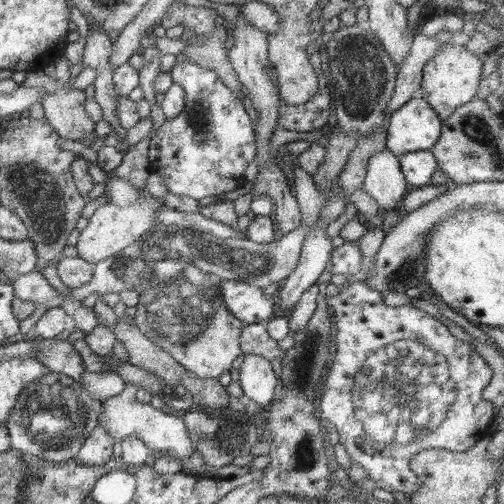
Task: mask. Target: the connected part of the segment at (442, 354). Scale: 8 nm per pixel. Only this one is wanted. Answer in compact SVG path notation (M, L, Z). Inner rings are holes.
M354 282L338 296L325 296L325 300L334 310L334 342L338 351L327 370L318 410L352 408L352 392L354 416L362 422L370 437L379 442L379 448L350 448L345 445L345 450L352 461L363 466L379 488L405 500L422 488L422 482L417 481L416 471L412 468L413 455L428 449L463 453L478 440L490 437L488 428L496 419L496 411L492 403L482 397L482 392L492 378L492 370L471 344L454 337L443 322L434 320L414 306L384 306L380 292L366 282Z

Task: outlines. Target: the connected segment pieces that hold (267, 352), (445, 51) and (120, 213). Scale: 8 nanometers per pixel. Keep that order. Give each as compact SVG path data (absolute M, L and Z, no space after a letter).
M267 322L258 324L245 324L240 333L240 349L244 354L252 354L266 361L272 361L276 358L284 358L286 351L282 350L280 344L273 340L266 329Z
M444 45L428 58L423 68L421 90L439 117L448 118L459 106L476 97L483 80L482 65L483 61L478 56L460 45Z
M143 193L138 200L128 206L118 206L111 202L101 205L90 216L88 225L80 233L75 246L78 257L95 265L120 251L124 251L126 247L136 243L145 232L156 225L157 212L160 211L162 205L164 205L162 199L147 193Z

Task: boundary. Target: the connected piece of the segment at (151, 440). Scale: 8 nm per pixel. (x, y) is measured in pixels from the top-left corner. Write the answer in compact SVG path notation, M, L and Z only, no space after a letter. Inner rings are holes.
M128 385L120 394L111 396L101 403L99 427L106 430L106 433L115 440L121 442L130 436L136 436L148 444L148 448L156 450L174 450L177 460L186 460L195 451L190 433L184 425L183 416L167 409L154 409L151 404L144 404L135 397L139 385Z

